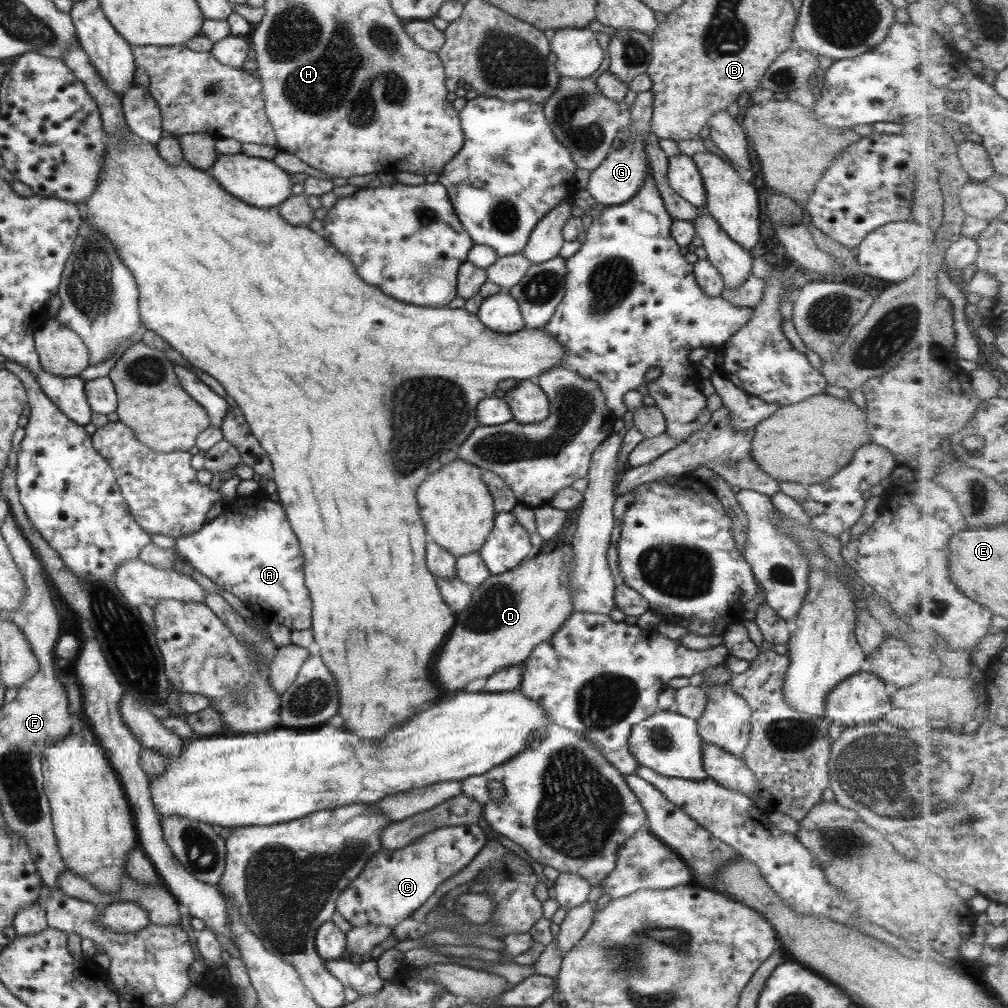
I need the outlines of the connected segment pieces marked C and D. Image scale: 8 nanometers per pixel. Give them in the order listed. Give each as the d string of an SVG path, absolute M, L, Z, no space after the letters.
M463 824L437 828L396 852L380 848L339 894L335 910L351 927L371 923L393 929L399 921L419 908L438 886L469 865L486 842L482 825Z
M563 545L549 553L538 553L523 566L513 567L499 575L489 575L470 593L468 606L454 615L455 624L448 632L439 654L431 666L431 674L437 676L437 686L441 690L454 693L463 691L465 685L477 678L487 678L502 668L516 666L523 662L531 649L545 639L563 624L563 621L573 612L568 589L568 570L572 552L569 545Z

